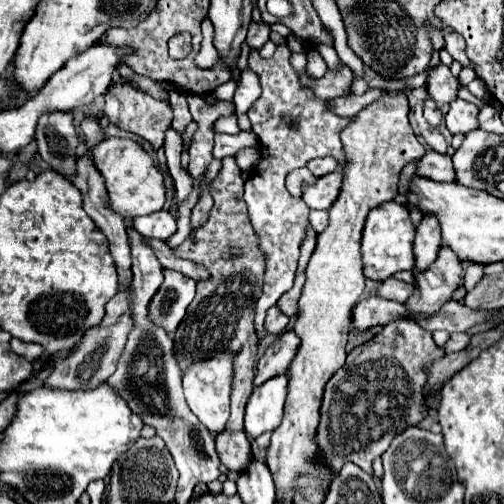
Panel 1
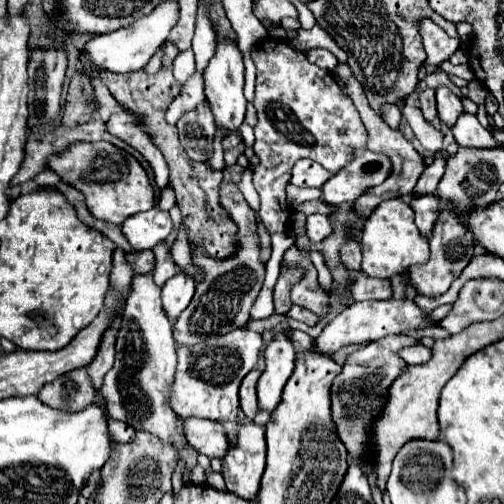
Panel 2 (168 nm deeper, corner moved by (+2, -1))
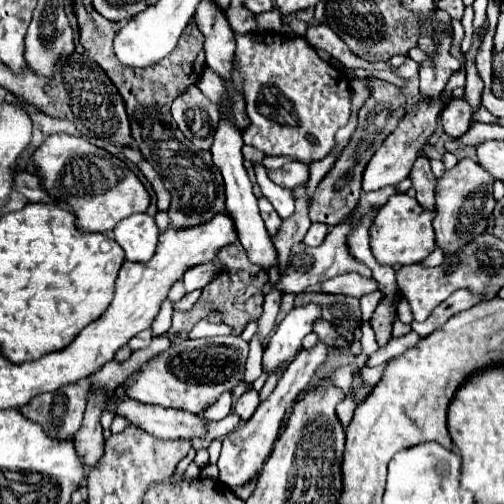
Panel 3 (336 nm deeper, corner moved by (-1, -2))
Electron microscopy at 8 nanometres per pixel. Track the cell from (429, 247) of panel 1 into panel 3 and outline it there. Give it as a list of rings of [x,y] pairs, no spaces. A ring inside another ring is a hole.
[[[418,157],[412,171],[412,187],[416,189],[416,201],[422,205],[422,209],[432,211],[436,203],[436,177],[430,169],[430,163],[426,157]]]

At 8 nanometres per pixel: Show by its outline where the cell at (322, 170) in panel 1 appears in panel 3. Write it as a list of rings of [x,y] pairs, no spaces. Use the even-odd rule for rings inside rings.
[[[292,161],[292,163],[286,163],[284,167],[276,169],[276,171],[268,171],[268,177],[270,177],[276,185],[280,185],[280,187],[292,191],[292,189],[296,189],[296,187],[300,187],[300,185],[308,185],[310,167],[304,165],[304,163]]]

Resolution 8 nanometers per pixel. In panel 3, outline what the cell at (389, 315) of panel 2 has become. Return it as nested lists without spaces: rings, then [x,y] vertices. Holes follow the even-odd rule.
[[[318,341],[312,349],[302,349],[296,355],[296,359],[290,363],[290,367],[284,371],[284,375],[278,379],[278,385],[272,391],[272,395],[258,405],[256,413],[248,421],[240,423],[240,427],[236,427],[232,433],[228,433],[224,437],[222,453],[218,459],[218,469],[220,469],[220,481],[226,483],[226,487],[236,489],[236,487],[242,487],[258,477],[266,459],[270,457],[272,443],[278,437],[280,423],[282,423],[286,409],[292,407],[292,403],[300,395],[300,391],[304,391],[310,385],[310,381],[316,375],[316,369],[326,361],[330,349],[332,347],[328,347],[328,343],[324,343],[324,341]]]

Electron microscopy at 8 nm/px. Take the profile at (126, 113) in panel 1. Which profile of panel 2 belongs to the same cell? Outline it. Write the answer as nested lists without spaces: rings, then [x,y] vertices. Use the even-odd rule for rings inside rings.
[[[121,110],[119,114],[113,114],[109,118],[107,132],[113,134],[115,138],[127,142],[129,146],[133,146],[149,162],[149,166],[155,174],[155,184],[163,192],[167,186],[167,166],[163,162],[163,154],[159,154],[159,150],[155,150],[151,138],[147,138],[147,134],[143,134],[137,118],[133,114]]]

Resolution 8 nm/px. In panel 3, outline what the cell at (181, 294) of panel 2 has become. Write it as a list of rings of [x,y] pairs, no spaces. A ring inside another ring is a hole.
[[[210,263],[198,265],[198,267],[190,267],[186,271],[186,275],[182,277],[184,287],[186,287],[186,293],[192,293],[192,291],[204,287],[214,273],[216,273],[216,265],[210,265]]]

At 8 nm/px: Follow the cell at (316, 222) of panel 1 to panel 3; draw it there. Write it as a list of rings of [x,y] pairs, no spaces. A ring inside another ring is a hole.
[[[312,223],[306,237],[304,237],[304,243],[310,247],[318,247],[324,241],[326,233],[328,233],[328,227],[324,223]]]

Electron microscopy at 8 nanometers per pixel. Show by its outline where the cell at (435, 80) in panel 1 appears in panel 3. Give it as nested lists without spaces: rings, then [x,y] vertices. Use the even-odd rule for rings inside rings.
[[[454,97],[450,103],[446,103],[446,111],[440,115],[442,127],[450,137],[460,137],[468,131],[470,121],[472,121],[472,107],[466,99]]]

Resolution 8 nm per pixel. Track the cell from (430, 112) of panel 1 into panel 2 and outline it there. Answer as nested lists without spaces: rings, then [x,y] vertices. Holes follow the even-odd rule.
[[[425,88],[421,90],[419,94],[419,100],[421,100],[421,112],[425,116],[425,120],[433,120],[437,116],[437,106],[435,106],[435,90],[433,88]]]

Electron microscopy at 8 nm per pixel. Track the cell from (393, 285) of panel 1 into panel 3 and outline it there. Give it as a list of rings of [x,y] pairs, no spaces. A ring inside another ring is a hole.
[[[346,273],[346,275],[338,275],[334,279],[328,279],[322,283],[322,291],[326,293],[342,293],[342,295],[350,295],[350,297],[364,297],[368,293],[378,291],[378,283],[374,283],[372,277],[362,277],[358,273]]]

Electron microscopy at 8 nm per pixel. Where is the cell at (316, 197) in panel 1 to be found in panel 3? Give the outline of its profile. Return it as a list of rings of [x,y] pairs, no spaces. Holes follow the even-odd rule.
[[[420,99],[418,105],[404,115],[404,119],[396,127],[396,131],[390,133],[390,137],[386,137],[382,147],[374,153],[374,157],[366,165],[364,179],[362,179],[362,191],[376,191],[376,189],[382,189],[386,185],[398,185],[402,179],[408,177],[410,167],[414,165],[414,159],[418,157],[418,151],[424,147],[424,143],[434,133],[436,119],[442,111],[442,105],[444,105],[444,99],[434,99],[434,101]]]

